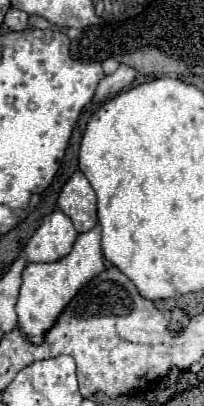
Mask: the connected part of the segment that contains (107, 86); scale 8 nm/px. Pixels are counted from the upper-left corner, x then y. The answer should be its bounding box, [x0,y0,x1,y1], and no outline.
[93,65,137,103]

